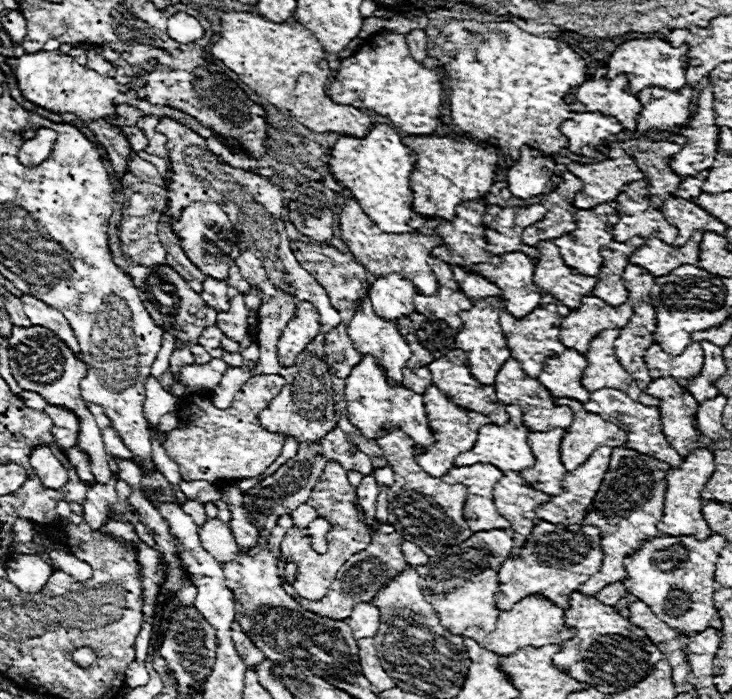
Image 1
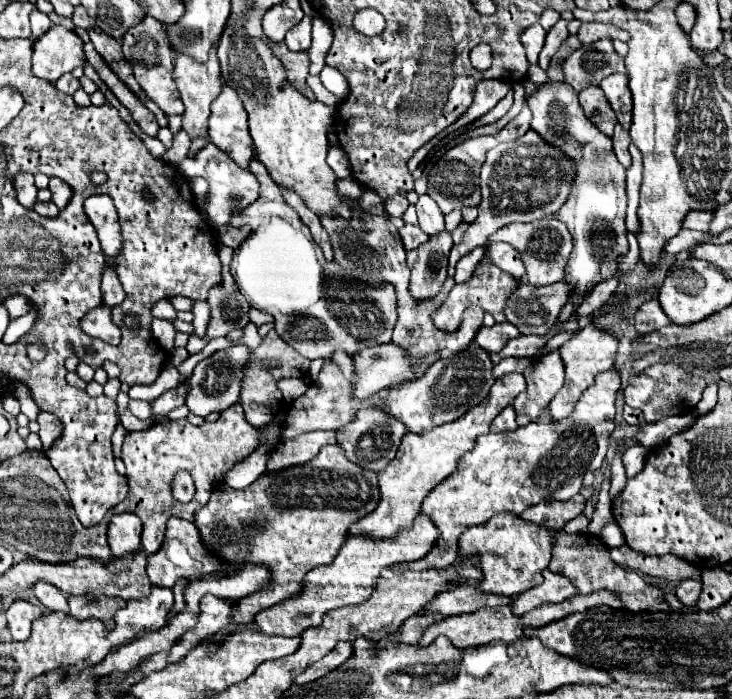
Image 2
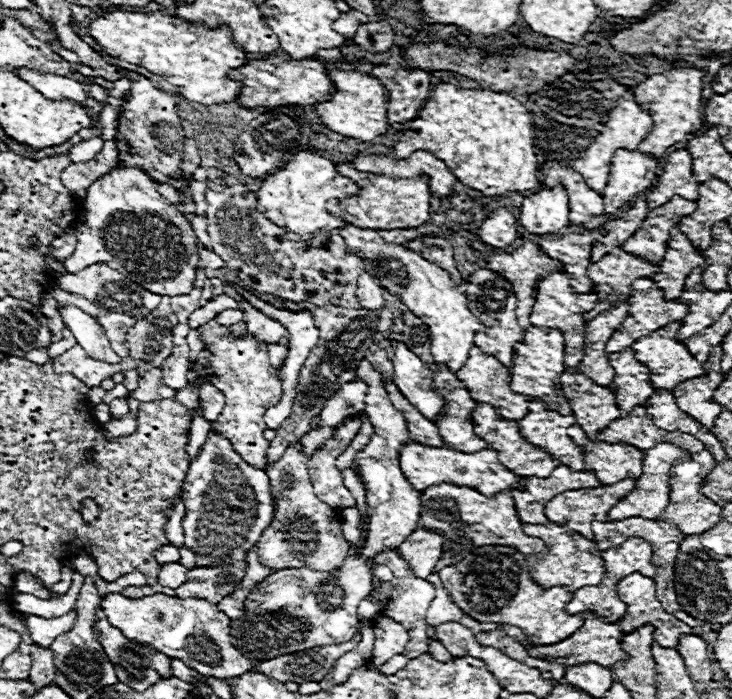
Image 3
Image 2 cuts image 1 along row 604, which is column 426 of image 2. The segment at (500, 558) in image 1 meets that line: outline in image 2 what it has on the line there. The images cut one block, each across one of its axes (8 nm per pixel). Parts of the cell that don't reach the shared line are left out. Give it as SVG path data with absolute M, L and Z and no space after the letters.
M522 374L502 376L494 382L494 386L490 388L490 394L480 404L472 406L464 416L460 416L460 420L436 426L430 432L424 432L424 436L406 434L400 444L400 452L396 454L396 460L392 460L388 468L378 472L378 484L380 484L380 496L382 496L378 508L372 514L358 520L356 524L352 524L350 534L388 538L388 536L394 536L400 528L410 528L412 520L422 508L422 500L430 494L430 490L458 470L460 458L474 448L476 438L484 432L490 432L492 420L506 406L510 406L514 398L524 390L526 390L526 380Z

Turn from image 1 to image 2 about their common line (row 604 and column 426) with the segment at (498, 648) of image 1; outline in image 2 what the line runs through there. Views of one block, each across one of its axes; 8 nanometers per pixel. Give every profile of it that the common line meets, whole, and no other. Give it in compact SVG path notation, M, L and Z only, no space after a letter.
M420 512L412 524L412 528L404 528L398 534L390 538L372 540L364 534L352 536L346 540L344 548L338 552L332 564L328 566L316 566L308 572L304 590L298 598L290 598L288 602L280 602L268 610L262 610L256 614L256 626L264 634L274 636L300 636L310 626L320 626L322 616L330 610L342 608L342 606L356 606L368 600L376 586L376 578L380 576L382 568L400 564L400 562L416 562L424 558L430 548L436 546L440 538L440 530L432 524L432 518L424 512Z

